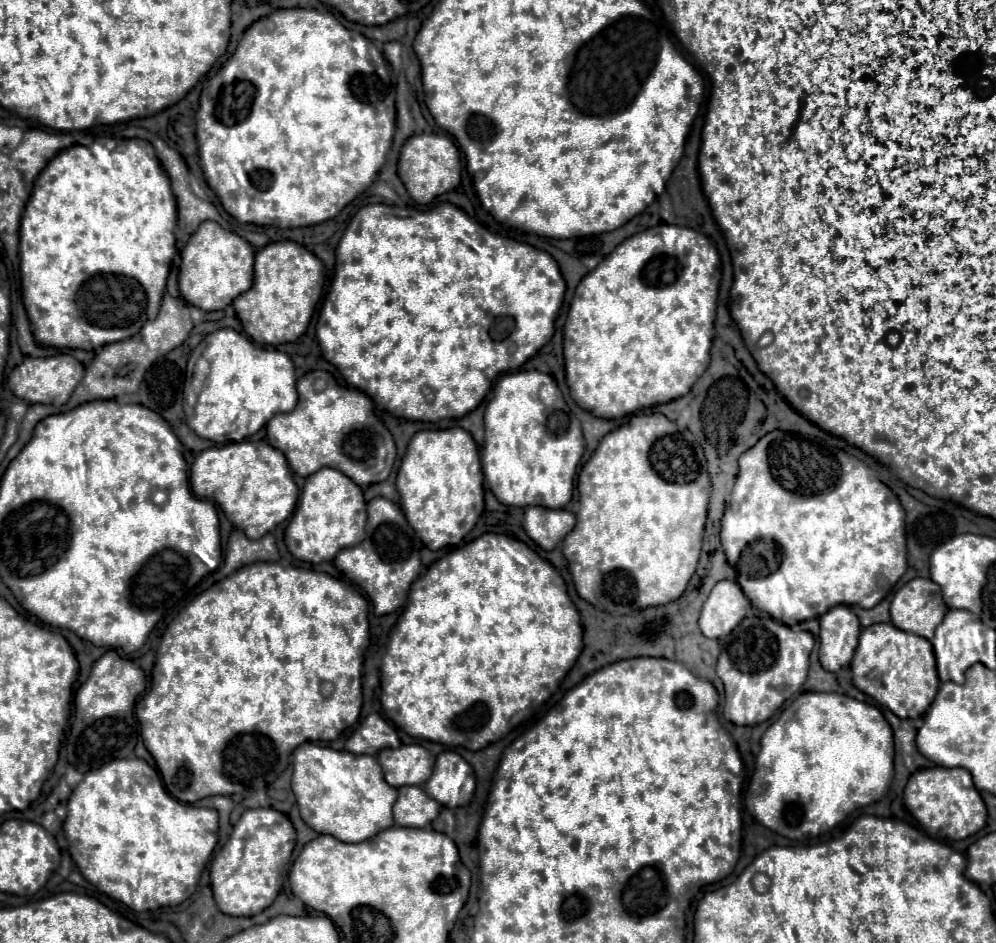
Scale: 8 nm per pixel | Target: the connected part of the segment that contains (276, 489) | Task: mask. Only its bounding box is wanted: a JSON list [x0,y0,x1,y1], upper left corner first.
[190,441,298,539]

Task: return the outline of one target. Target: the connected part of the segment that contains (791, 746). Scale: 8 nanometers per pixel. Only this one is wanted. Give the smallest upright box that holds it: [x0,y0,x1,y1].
[746,693,894,837]

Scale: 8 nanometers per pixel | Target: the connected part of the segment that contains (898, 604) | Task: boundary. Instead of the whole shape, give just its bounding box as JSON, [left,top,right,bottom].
[890,577,948,639]

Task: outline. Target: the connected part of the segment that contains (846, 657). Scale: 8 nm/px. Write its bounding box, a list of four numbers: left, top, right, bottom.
[820,607,860,671]

